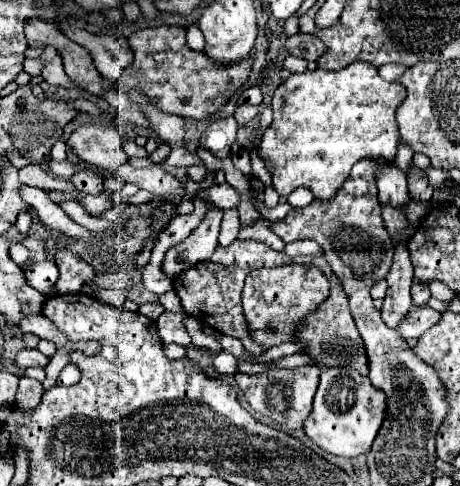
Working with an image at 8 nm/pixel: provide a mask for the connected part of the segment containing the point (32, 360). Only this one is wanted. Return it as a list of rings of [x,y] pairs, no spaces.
[[[22,350],[18,356],[16,356],[16,366],[18,368],[46,368],[50,362],[48,356],[44,356],[40,350]]]

